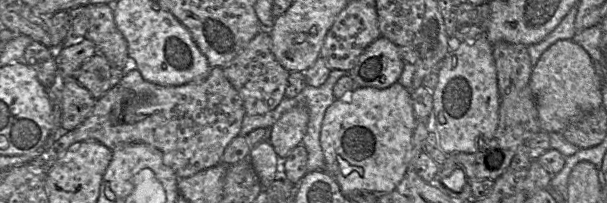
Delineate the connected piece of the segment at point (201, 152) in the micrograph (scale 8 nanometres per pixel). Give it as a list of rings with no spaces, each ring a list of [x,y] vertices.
[[[212,67],[208,75],[200,81],[179,86],[151,83],[141,76],[138,69],[128,68],[117,84],[95,100],[87,118],[63,136],[64,140],[71,140],[71,144],[96,140],[112,151],[133,143],[148,144],[162,153],[163,163],[172,168],[180,179],[219,164],[227,145],[239,136],[245,115],[244,104],[238,92],[225,77],[221,67]]]

